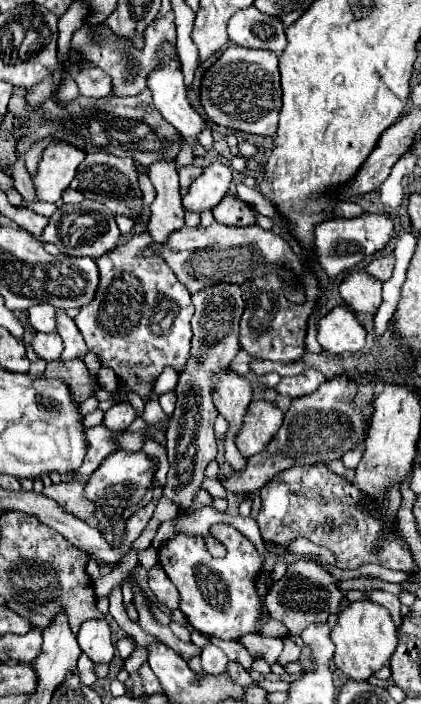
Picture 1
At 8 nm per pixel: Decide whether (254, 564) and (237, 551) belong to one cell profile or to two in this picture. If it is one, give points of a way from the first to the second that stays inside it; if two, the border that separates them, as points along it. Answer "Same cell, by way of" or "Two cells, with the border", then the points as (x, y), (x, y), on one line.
Same cell, by way of (242, 562)

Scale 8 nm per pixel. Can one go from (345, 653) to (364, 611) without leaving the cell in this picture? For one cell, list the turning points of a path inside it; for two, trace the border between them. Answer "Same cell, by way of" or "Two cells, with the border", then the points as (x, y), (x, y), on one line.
Same cell, by way of (342, 646), (348, 624)

